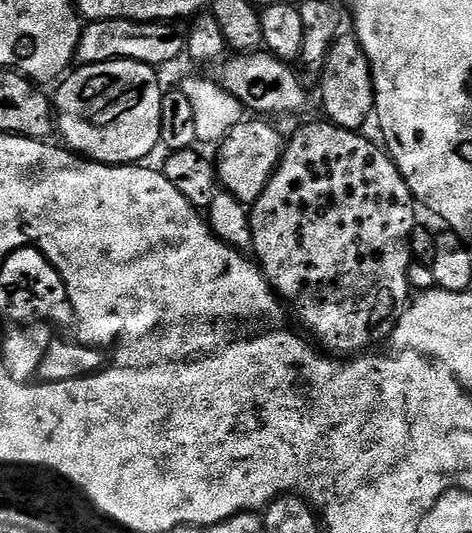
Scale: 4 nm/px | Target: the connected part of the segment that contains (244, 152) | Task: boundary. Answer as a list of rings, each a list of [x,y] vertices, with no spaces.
[[[245,118],[238,126],[234,126],[234,130],[230,130],[220,141],[220,157],[214,160],[219,187],[234,194],[238,202],[249,206],[259,198],[276,172],[286,143],[285,137],[280,137],[279,130],[264,120],[267,119]]]

